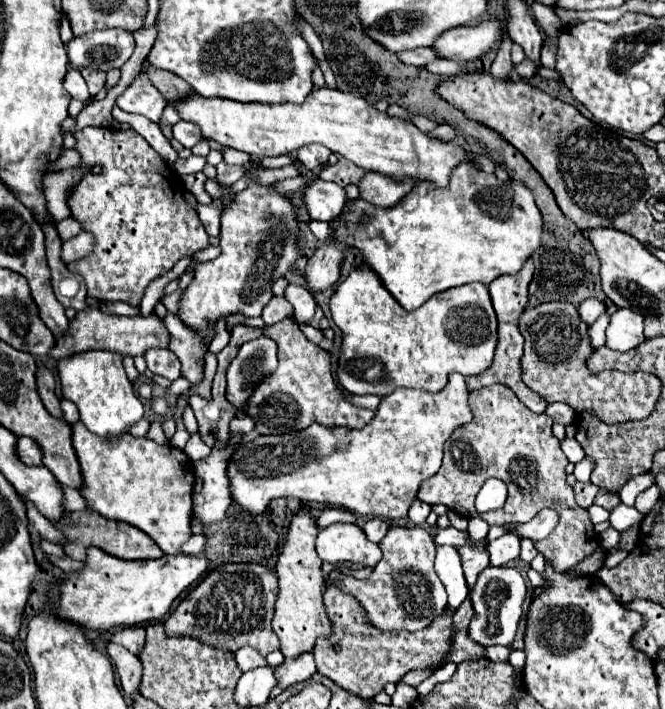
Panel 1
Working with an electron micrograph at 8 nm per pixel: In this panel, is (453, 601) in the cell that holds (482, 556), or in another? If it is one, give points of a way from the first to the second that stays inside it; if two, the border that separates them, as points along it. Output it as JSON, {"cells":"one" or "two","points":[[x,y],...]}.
{"cells":"two","points":[[457,548],[457,551],[459,552],[462,561],[462,568],[467,580],[467,585],[470,588]]}

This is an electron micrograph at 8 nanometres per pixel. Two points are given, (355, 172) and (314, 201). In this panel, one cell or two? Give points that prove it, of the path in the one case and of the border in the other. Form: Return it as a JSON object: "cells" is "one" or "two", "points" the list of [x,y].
{"cells":"two","points":[[317,177],[325,181],[336,183],[337,185],[340,185],[341,187],[345,188]]}

